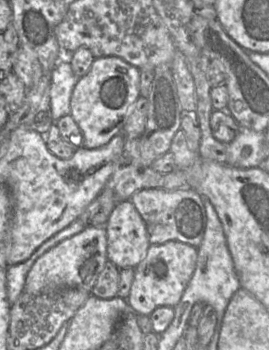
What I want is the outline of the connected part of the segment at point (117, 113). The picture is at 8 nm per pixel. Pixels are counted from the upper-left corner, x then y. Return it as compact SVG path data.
M116 56L95 58L88 73L80 77L70 97L70 116L83 135L83 147L97 149L122 132L131 105L140 96L139 69Z

